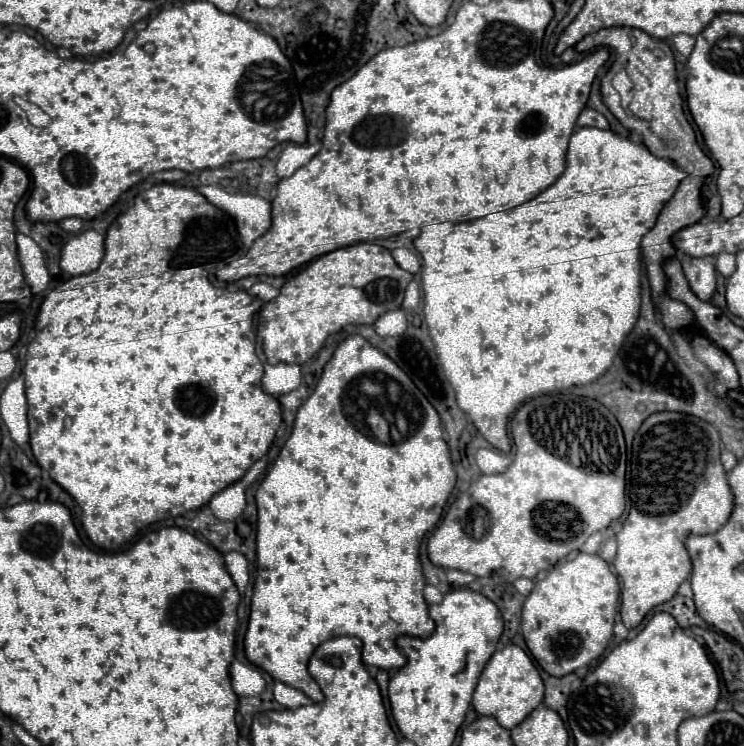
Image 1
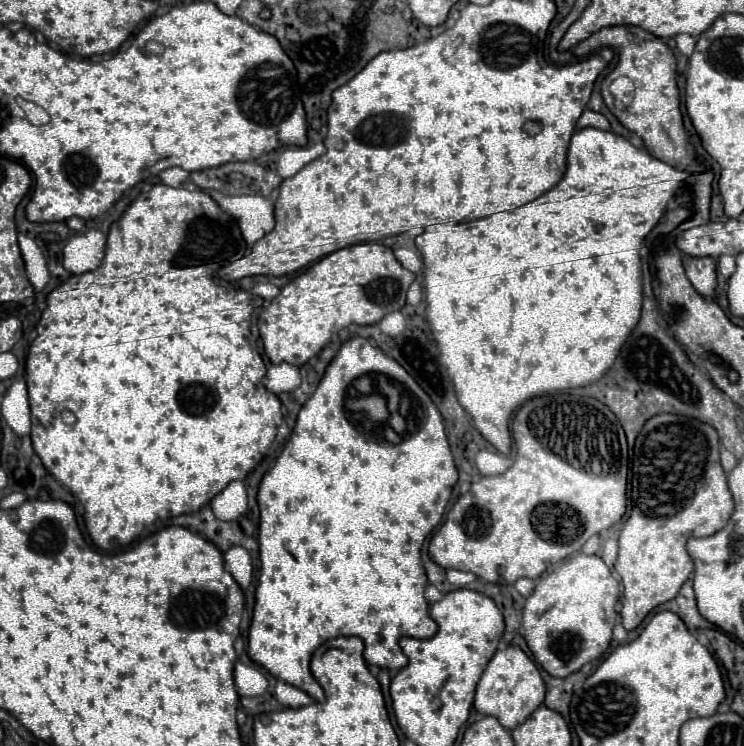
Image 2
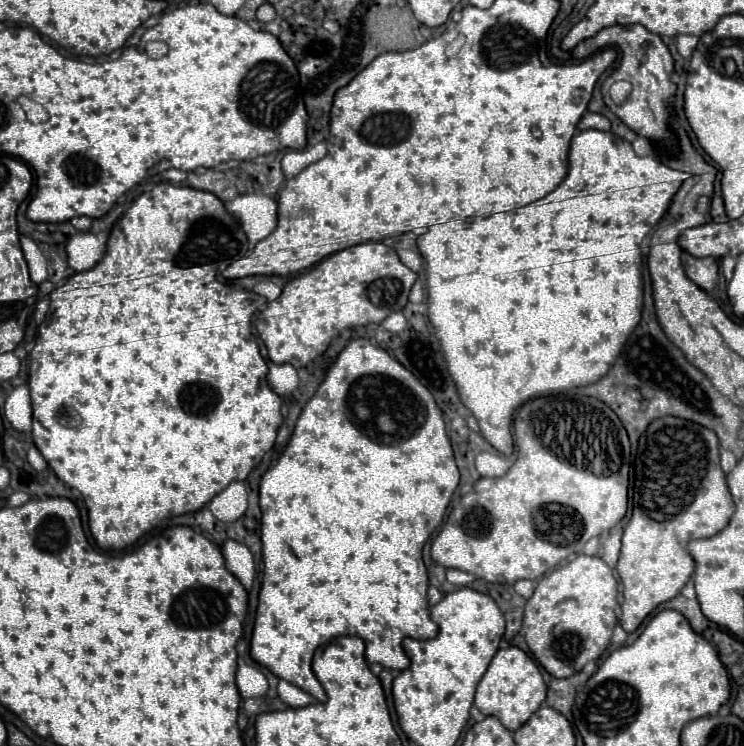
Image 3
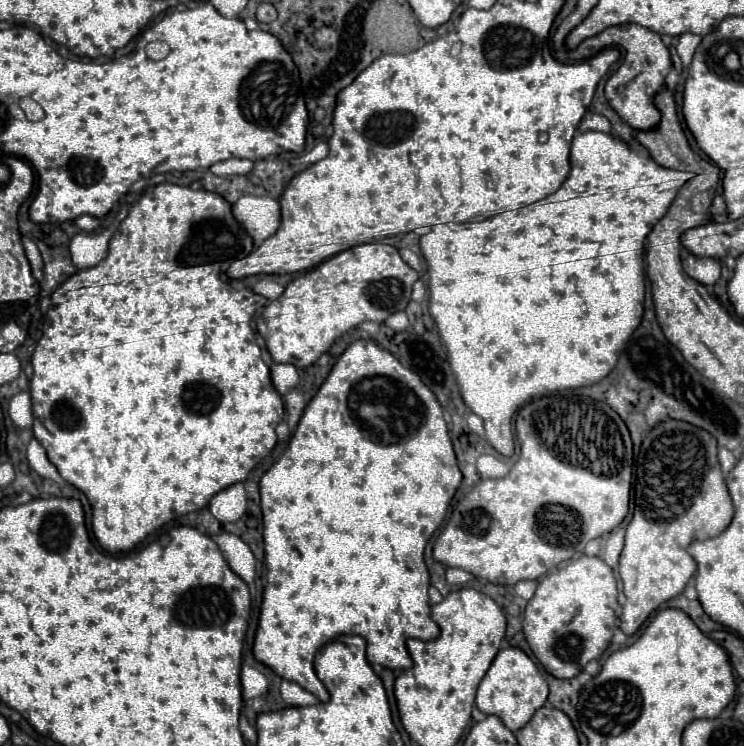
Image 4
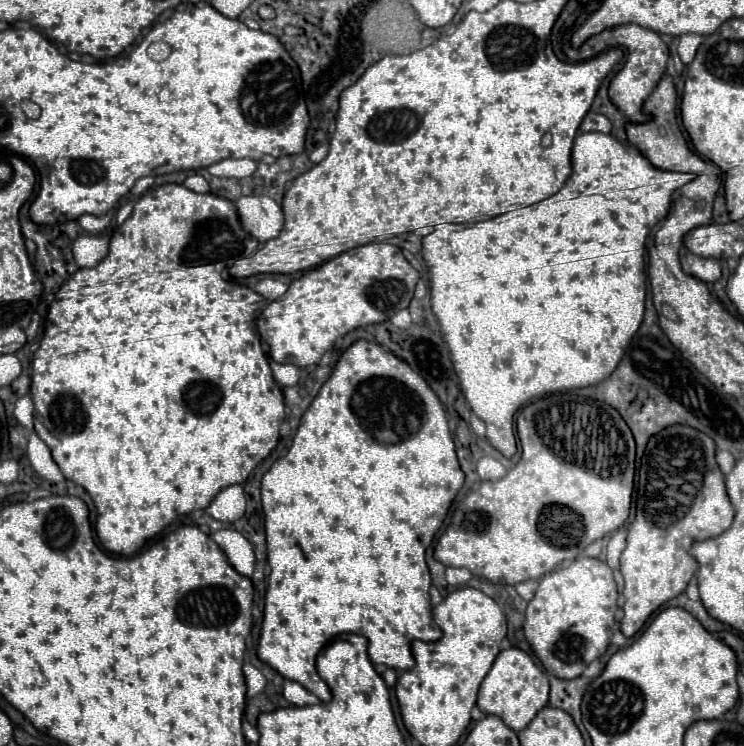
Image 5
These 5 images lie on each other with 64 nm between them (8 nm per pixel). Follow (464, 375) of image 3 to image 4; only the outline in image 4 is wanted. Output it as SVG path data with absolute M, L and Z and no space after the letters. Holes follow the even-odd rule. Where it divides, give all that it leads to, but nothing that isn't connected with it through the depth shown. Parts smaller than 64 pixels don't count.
M578 132L572 140L570 164L572 164L572 172L566 178L566 182L554 194L546 196L540 202L534 202L534 204L518 208L518 210L496 214L496 216L486 218L482 222L470 222L470 224L464 224L464 226L454 224L454 222L438 224L426 236L420 238L422 256L426 258L426 264L430 266L430 280L428 280L428 286L430 286L430 314L436 320L438 334L440 334L442 342L448 348L450 368L456 376L456 382L460 386L460 392L462 392L462 398L464 398L466 406L476 416L480 416L484 420L486 440L502 456L512 456L514 454L512 416L522 404L526 404L534 396L544 396L548 392L566 390L566 388L582 388L582 386L590 386L594 382L600 382L616 366L620 352L624 350L624 346L630 340L632 332L638 328L638 324L642 320L642 312L644 312L644 306L642 306L642 302L644 302L644 238L648 236L652 226L666 214L666 210L670 208L674 196L678 194L680 186L684 186L694 176L690 172L678 172L678 170L662 168L652 158L638 156L632 150L630 144L618 140L610 134L604 134L604 132ZM616 222L626 222L626 238L618 238L618 234L614 234L614 238L610 238L610 242L606 242L606 238L580 238L578 236L578 234L584 236L584 232L582 232L584 228L622 226L622 224L616 224Z

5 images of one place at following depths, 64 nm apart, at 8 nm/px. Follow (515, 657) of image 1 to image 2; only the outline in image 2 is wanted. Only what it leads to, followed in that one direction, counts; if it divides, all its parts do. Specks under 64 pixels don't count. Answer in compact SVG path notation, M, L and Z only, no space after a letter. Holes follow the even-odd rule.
M508 646L504 650L498 650L494 658L488 662L474 696L474 708L484 716L496 716L502 726L508 730L514 730L526 718L544 702L546 686L540 676L540 670L536 664L522 652L518 646Z

